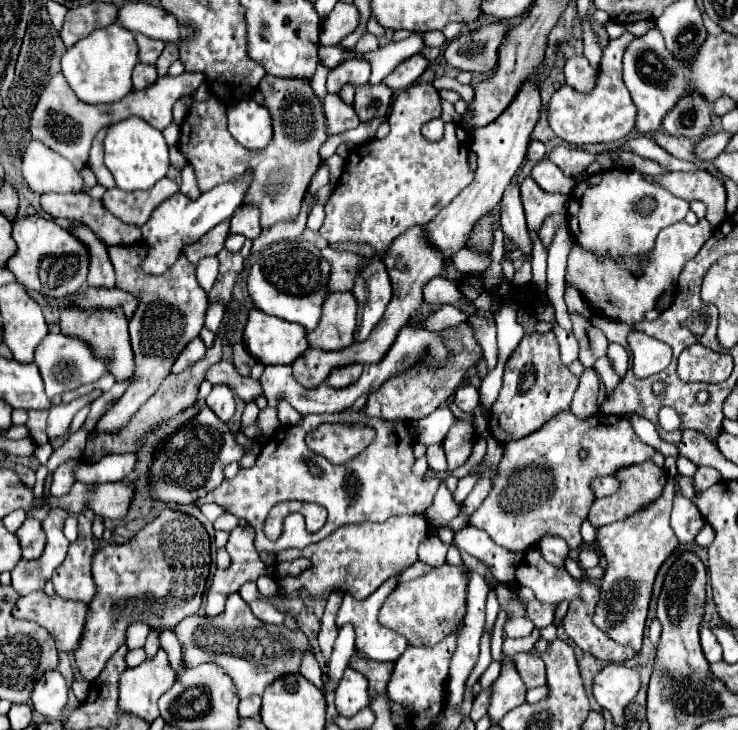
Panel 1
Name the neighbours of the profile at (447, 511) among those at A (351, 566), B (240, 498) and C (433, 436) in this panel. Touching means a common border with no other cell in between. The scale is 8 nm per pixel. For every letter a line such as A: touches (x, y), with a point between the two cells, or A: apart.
A: touches (426, 521)
B: touches (433, 497)
C: apart

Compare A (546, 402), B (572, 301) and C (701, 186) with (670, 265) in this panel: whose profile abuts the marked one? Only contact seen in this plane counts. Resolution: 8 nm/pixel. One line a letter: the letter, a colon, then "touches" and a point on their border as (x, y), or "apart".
A: apart
B: touches (574, 287)
C: touches (709, 222)

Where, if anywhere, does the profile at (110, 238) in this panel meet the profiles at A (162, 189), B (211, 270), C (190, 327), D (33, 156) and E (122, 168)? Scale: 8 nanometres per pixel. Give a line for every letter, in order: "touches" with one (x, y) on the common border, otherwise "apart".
A: touches (116, 216)
B: apart
C: touches (124, 244)
D: touches (60, 192)
E: apart

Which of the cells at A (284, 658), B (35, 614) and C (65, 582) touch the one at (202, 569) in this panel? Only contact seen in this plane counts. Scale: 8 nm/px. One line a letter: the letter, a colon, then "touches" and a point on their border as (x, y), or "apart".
A: touches (182, 620)
B: touches (83, 628)
C: touches (92, 577)

